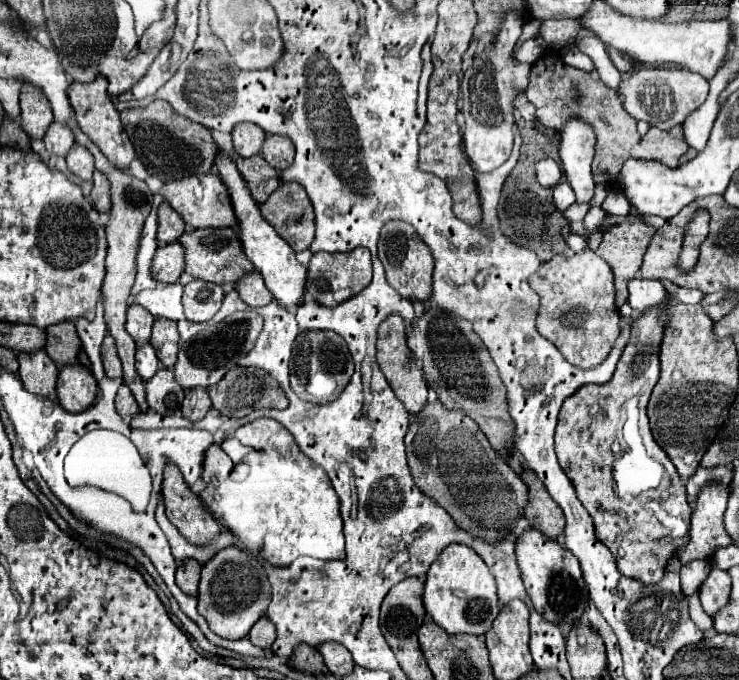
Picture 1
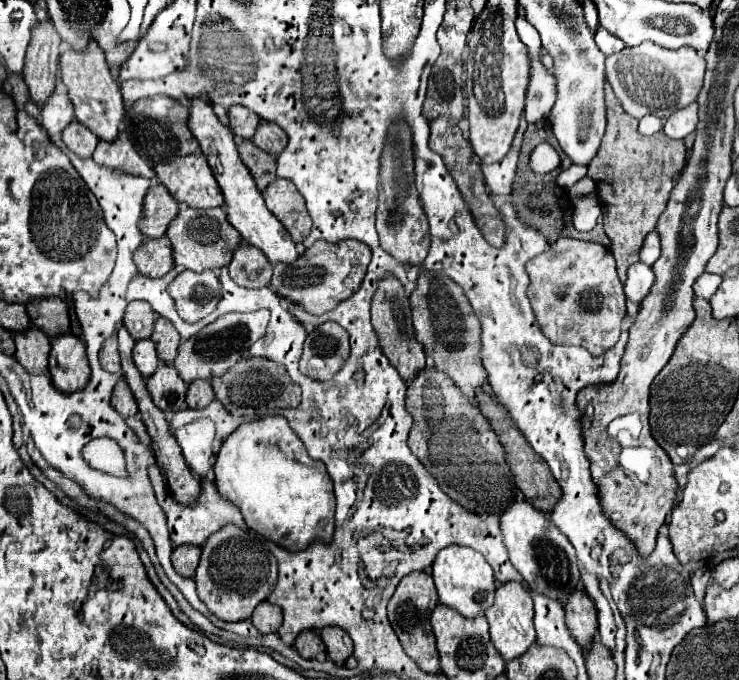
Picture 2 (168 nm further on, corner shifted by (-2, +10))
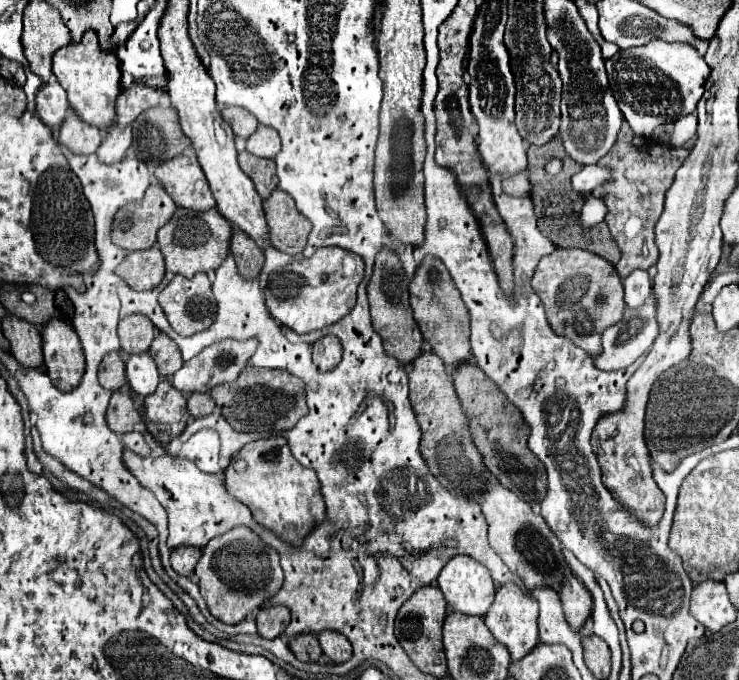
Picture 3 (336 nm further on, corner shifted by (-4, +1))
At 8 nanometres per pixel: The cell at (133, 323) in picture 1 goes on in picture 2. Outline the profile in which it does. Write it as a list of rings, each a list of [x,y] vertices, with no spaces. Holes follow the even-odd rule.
[[[136,300],[126,306],[124,326],[134,340],[150,338],[154,322],[156,322],[156,312],[152,312],[152,306],[146,300]]]

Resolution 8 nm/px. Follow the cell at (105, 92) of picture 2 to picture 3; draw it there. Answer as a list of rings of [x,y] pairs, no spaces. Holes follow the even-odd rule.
[[[86,31],[80,43],[68,43],[66,47],[54,53],[52,73],[56,75],[58,83],[66,89],[70,107],[90,125],[94,127],[108,127],[114,123],[116,117],[116,97],[120,93],[120,65],[114,49],[102,49],[98,45],[98,37],[94,31]]]

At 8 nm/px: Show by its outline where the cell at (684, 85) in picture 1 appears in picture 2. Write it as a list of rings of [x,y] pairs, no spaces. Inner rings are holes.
[[[644,42],[636,48],[624,48],[620,54],[608,56],[606,78],[612,84],[614,94],[622,102],[626,114],[638,120],[646,114],[668,118],[672,112],[698,98],[704,80],[704,58],[700,58],[694,48],[664,50],[656,44]]]

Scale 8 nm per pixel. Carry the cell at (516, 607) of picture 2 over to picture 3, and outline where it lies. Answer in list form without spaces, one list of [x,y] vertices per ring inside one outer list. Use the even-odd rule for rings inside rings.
[[[506,583],[496,591],[496,599],[490,605],[486,613],[486,627],[492,631],[492,635],[508,647],[512,661],[522,659],[526,653],[534,649],[534,643],[538,643],[538,601],[530,595],[526,595],[516,583]]]

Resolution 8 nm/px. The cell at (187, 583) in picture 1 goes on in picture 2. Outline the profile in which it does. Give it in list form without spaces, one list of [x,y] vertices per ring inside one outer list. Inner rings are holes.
[[[184,544],[184,546],[176,546],[172,552],[172,566],[180,576],[192,578],[194,570],[198,568],[200,562],[200,548],[192,546],[192,544]]]

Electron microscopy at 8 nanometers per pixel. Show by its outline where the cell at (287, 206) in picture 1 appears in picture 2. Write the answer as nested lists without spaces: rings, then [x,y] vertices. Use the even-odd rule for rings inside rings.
[[[276,178],[262,194],[268,210],[284,224],[292,240],[302,242],[312,230],[312,218],[296,186],[286,178]]]

